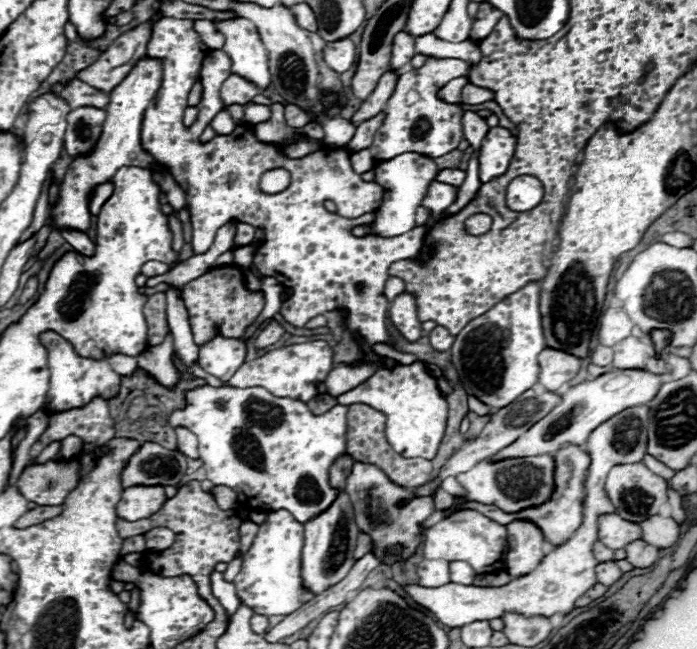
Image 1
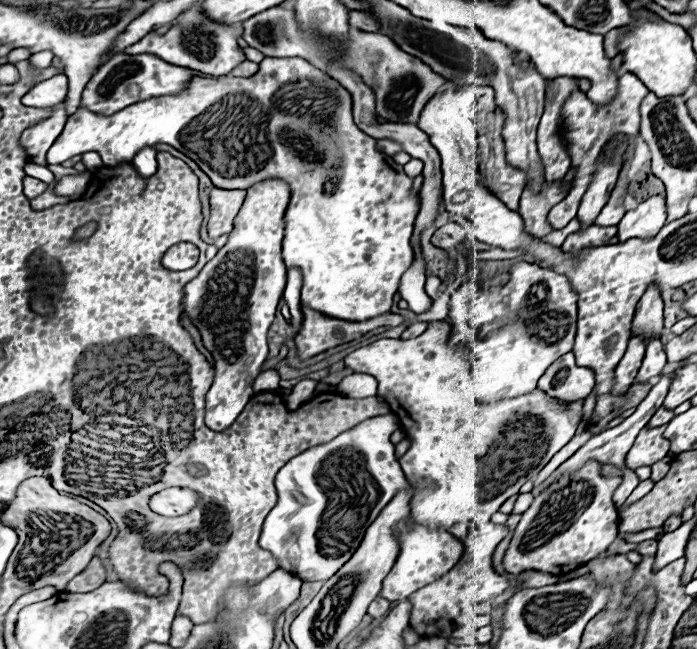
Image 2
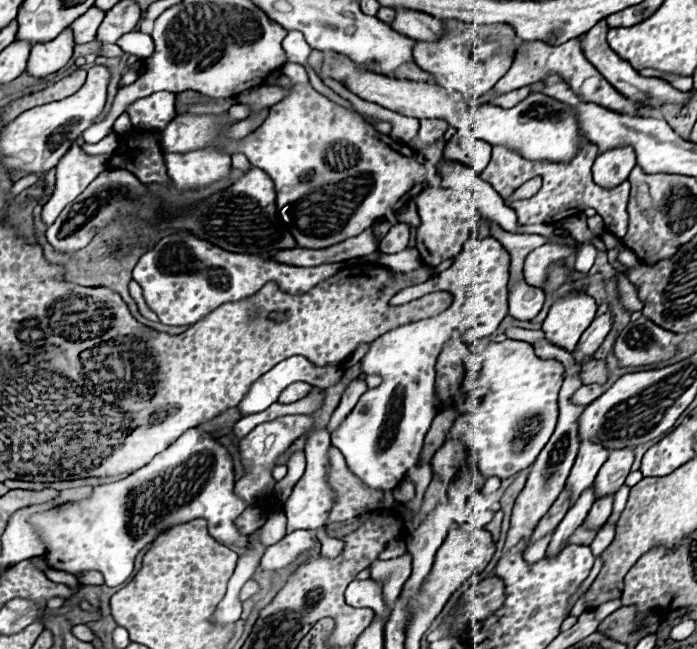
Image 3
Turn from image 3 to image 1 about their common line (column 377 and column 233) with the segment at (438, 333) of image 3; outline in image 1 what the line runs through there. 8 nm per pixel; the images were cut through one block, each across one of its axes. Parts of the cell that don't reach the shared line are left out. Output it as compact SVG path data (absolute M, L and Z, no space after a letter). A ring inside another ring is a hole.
M214 338L212 342L200 346L200 368L204 368L208 374L230 380L232 374L244 364L246 356L246 344L240 338ZM204 386L204 388L196 388L196 390L190 390L186 394L186 408L184 410L176 410L170 414L170 424L176 428L176 426L186 426L188 430L192 430L196 436L198 436L198 442L200 442L200 460L204 462L204 468L206 468L206 474L208 474L208 480L214 484L214 486L228 486L228 488L234 488L240 496L244 494L246 500L254 500L254 504L250 506L252 510L264 510L264 512L276 512L280 508L286 508L288 512L292 512L292 516L296 516L296 520L300 520L300 524L306 524L308 520L316 518L320 512L328 510L330 504L336 500L338 496L338 490L330 486L330 466L338 460L338 456L346 454L346 412L348 412L348 406L340 406L336 404L330 412L322 414L322 416L314 416L308 406L302 402L302 400L292 400L292 398L276 398L272 396L268 390L264 388L230 388L230 386L224 386L224 388L212 388L212 386Z

